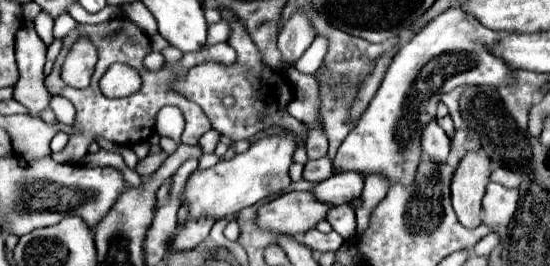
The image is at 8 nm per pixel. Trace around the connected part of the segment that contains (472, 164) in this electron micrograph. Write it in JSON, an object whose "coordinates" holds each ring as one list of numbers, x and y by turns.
{"coordinates":[[469,152,461,158,451,180,451,204,465,228,481,224,481,200,491,176,491,160,483,152]]}

